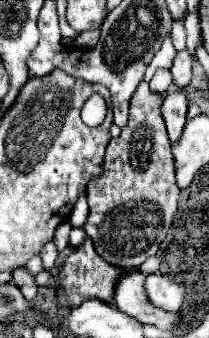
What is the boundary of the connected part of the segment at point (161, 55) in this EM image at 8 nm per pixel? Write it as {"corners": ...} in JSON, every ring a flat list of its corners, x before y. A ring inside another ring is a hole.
{"corners":[[166,36,166,40,164,40,164,44,162,44,162,48,156,52,156,56,152,58,152,62,150,62,150,66,148,66,148,70,146,70,146,82,150,82,152,80,152,76,154,76,154,72,158,70,158,68,164,68,164,70,170,70,172,68,172,58,176,56,176,50,174,50,174,46,172,46,172,40,170,40,170,36]]}

